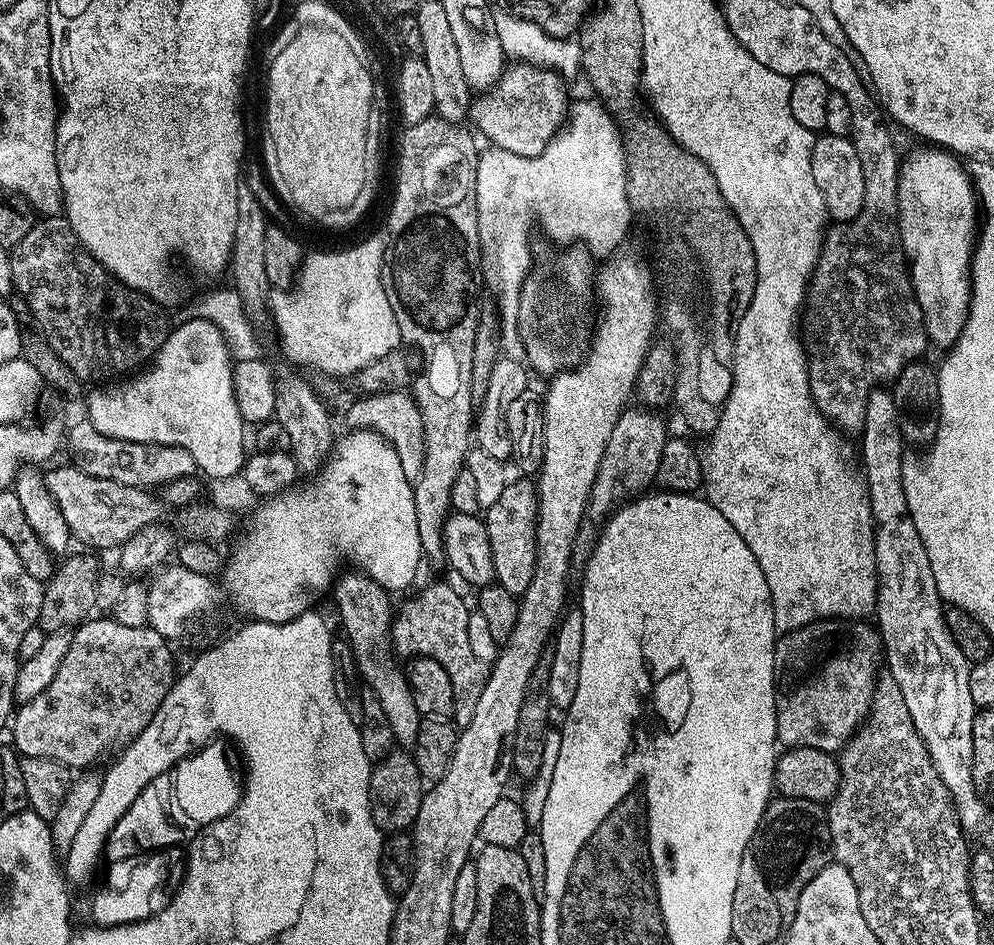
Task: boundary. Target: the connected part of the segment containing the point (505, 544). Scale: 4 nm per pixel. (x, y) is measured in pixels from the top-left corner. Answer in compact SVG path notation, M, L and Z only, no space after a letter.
M520 478L524 480L513 479L506 486L506 490L502 490L498 502L494 502L494 506L490 506L486 510L483 517L484 525L488 531L488 541L492 550L492 561L496 570L495 583L502 585L506 590L510 590L510 594L514 594L517 598L524 595L524 591L530 586L530 578L534 578L534 566L536 565L536 515L540 501L538 499L537 489L534 487L533 481L528 478Z

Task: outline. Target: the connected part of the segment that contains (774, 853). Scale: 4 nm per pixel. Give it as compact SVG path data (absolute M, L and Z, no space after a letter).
M773 798L768 801L754 837L754 855L770 877L772 897L778 902L784 922L792 921L802 890L830 860L828 826L816 808L815 803L806 800Z

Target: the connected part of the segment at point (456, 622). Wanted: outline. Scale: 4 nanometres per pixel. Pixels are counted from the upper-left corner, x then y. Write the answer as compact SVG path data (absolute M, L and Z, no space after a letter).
M432 584L429 588L424 588L413 600L408 600L404 604L404 609L397 611L394 616L394 632L397 637L409 640L420 652L429 652L435 663L450 674L450 686L454 686L454 720L457 725L463 726L470 722L474 706L478 698L482 698L482 690L488 681L489 665L482 659L474 655L474 649L470 646L470 637L466 635L468 625L469 605L464 605L464 600L448 584Z

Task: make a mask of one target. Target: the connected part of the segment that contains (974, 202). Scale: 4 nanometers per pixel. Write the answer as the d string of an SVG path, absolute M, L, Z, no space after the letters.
M924 146L928 148L920 148L917 152L912 152L908 157L900 160L900 173L898 174L898 194L896 195L896 210L900 217L900 241L904 244L906 259L910 265L910 275L912 277L912 287L916 289L916 300L920 304L920 309L924 315L924 329L928 332L929 341L933 345L936 344L942 350L948 350L961 339L964 326L968 322L968 314L972 302L972 291L974 285L974 242L977 239L978 222L976 226L976 210L978 214L978 192L974 187L974 180L968 177L968 172L963 168L961 161L957 159L951 151L945 150L940 146Z

